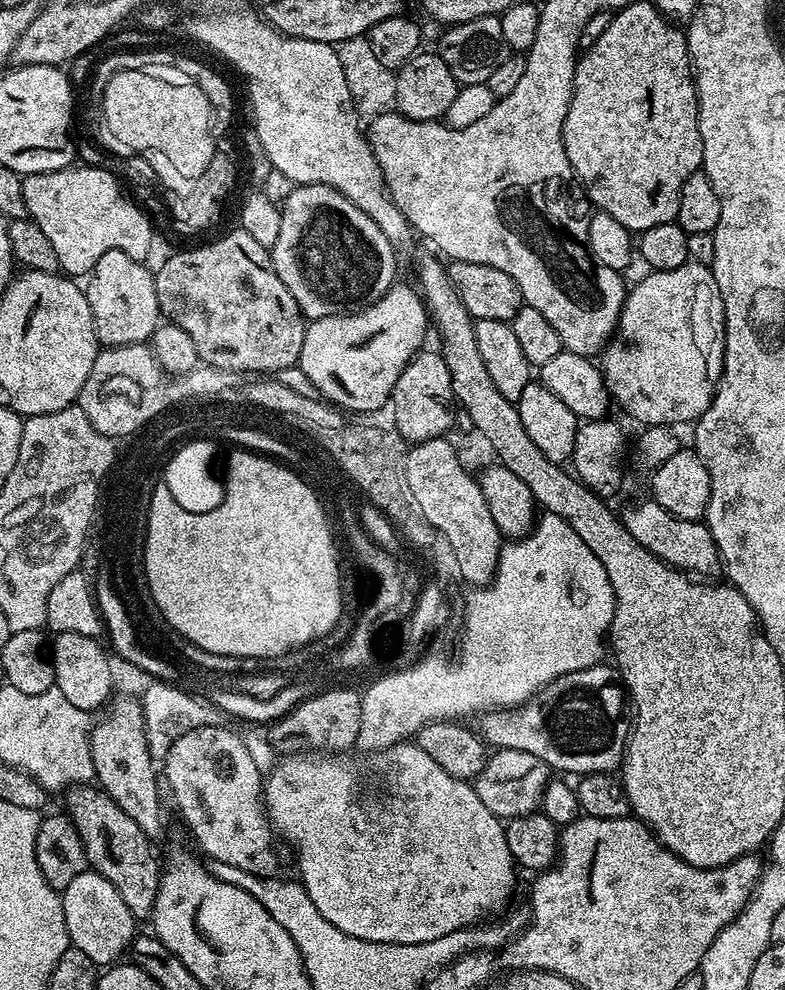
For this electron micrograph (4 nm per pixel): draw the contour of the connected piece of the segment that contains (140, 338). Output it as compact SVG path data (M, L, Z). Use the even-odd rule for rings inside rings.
M110 250L98 258L87 277L86 291L90 302L90 314L94 314L94 330L104 348L117 348L127 344L151 341L154 330L162 323L158 306L158 290L153 269L147 263L122 254L122 250Z

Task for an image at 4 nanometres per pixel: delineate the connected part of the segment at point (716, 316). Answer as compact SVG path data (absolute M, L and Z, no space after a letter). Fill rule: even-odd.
M687 263L678 266L678 270L665 272L649 271L645 280L640 280L636 285L631 285L630 291L624 297L624 309L620 312L620 323L612 333L611 340L604 346L602 353L602 371L608 392L614 401L615 407L620 407L628 416L633 416L640 426L677 426L688 424L700 419L700 415L708 409L716 393L720 375L724 369L724 307L722 298L718 294L718 282L714 282L714 274L707 264Z

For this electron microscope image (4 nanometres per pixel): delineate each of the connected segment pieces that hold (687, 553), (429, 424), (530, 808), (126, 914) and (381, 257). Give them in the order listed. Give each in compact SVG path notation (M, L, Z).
M645 498L641 504L626 509L622 512L622 519L626 530L630 530L630 534L634 534L634 538L642 542L642 546L646 546L650 554L674 568L679 568L681 572L695 574L700 578L712 578L715 577L712 576L715 572L721 571L720 555L707 523L678 518L662 506L658 506L658 502L651 498Z
M421 350L416 357L398 374L398 382L394 382L394 390L390 401L392 420L395 431L400 437L412 444L421 444L439 436L447 437L448 431L454 428L454 397L450 370L446 370L446 362L439 351Z
M509 748L495 749L488 761L476 776L474 787L478 798L482 798L486 810L500 817L501 821L513 820L515 816L525 816L537 811L544 798L544 789L548 786L550 769L534 754L526 754L522 750Z
M85 870L62 890L66 930L71 947L82 950L98 966L111 966L129 951L138 935L137 917L130 914L130 906L122 902L122 894L102 874Z
M325 184L295 185L291 194L284 199L280 213L282 226L278 229L278 242L274 242L270 249L272 265L278 278L282 278L282 286L290 290L300 312L309 321L335 316L349 306L359 305L356 304L359 300L364 300L365 305L378 302L393 287L397 279L397 249L393 248L386 234L378 230L376 223L338 190Z

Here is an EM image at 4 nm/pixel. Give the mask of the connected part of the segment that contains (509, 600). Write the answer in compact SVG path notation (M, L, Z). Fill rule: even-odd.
M544 512L527 536L505 543L500 549L500 561L492 583L473 587L469 592L472 593L464 604L464 633L460 636L460 653L456 660L443 660L440 656L432 656L429 660L421 658L411 666L401 667L401 672L378 677L368 689L363 689L360 698L362 722L358 726L355 743L361 753L380 752L383 748L407 741L415 737L423 724L430 724L434 720L468 718L464 716L475 717L485 712L519 708L551 680L557 680L562 674L570 674L574 670L586 670L605 659L606 637L616 616L616 599L610 578L606 578L606 570L602 570L602 562L594 558L590 546L586 546L586 542L582 542L582 538L578 538L578 534L574 534L574 530L570 530L570 526L553 512ZM530 602L534 606L544 602L544 616L552 612L558 624L562 618L566 618L566 626L560 624L560 630L570 630L570 642L574 632L574 642L578 642L578 652L574 650L574 656L528 660L524 652L524 612L528 610ZM528 662L534 662L534 668L528 668Z

